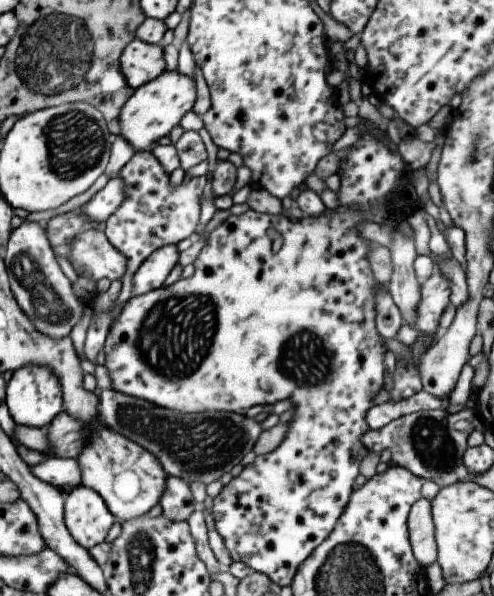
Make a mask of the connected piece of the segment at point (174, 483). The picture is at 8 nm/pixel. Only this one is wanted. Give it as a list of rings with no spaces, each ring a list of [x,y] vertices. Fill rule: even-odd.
[[[167,476],[163,496],[158,502],[162,508],[163,516],[179,522],[187,521],[191,512],[195,512],[197,504],[193,500],[189,485],[180,478]]]

